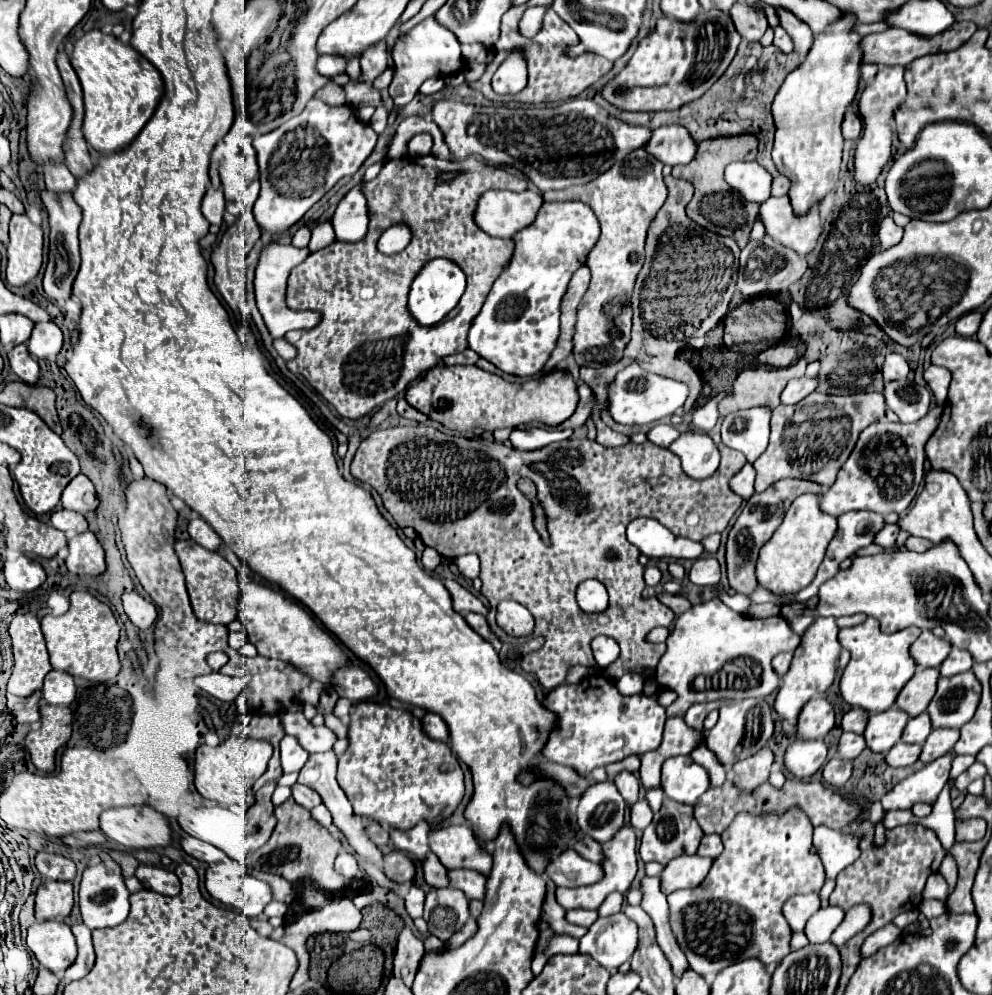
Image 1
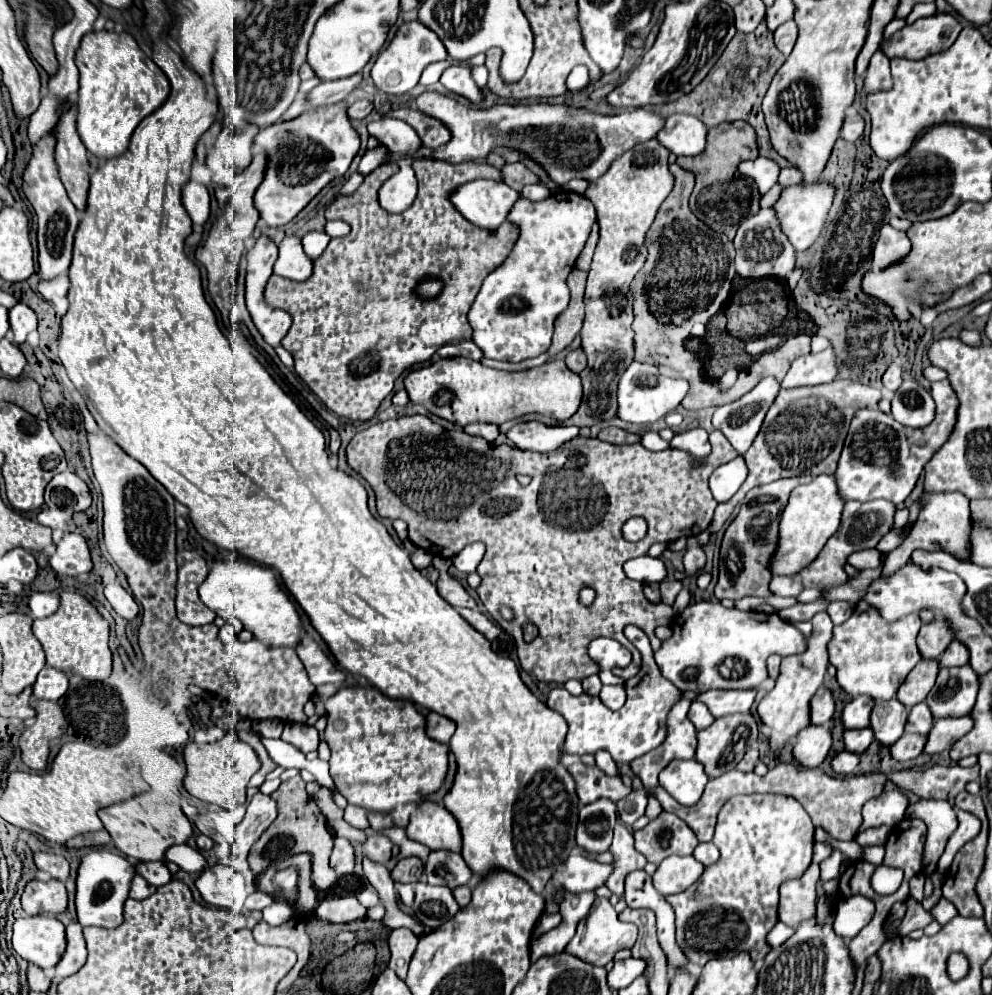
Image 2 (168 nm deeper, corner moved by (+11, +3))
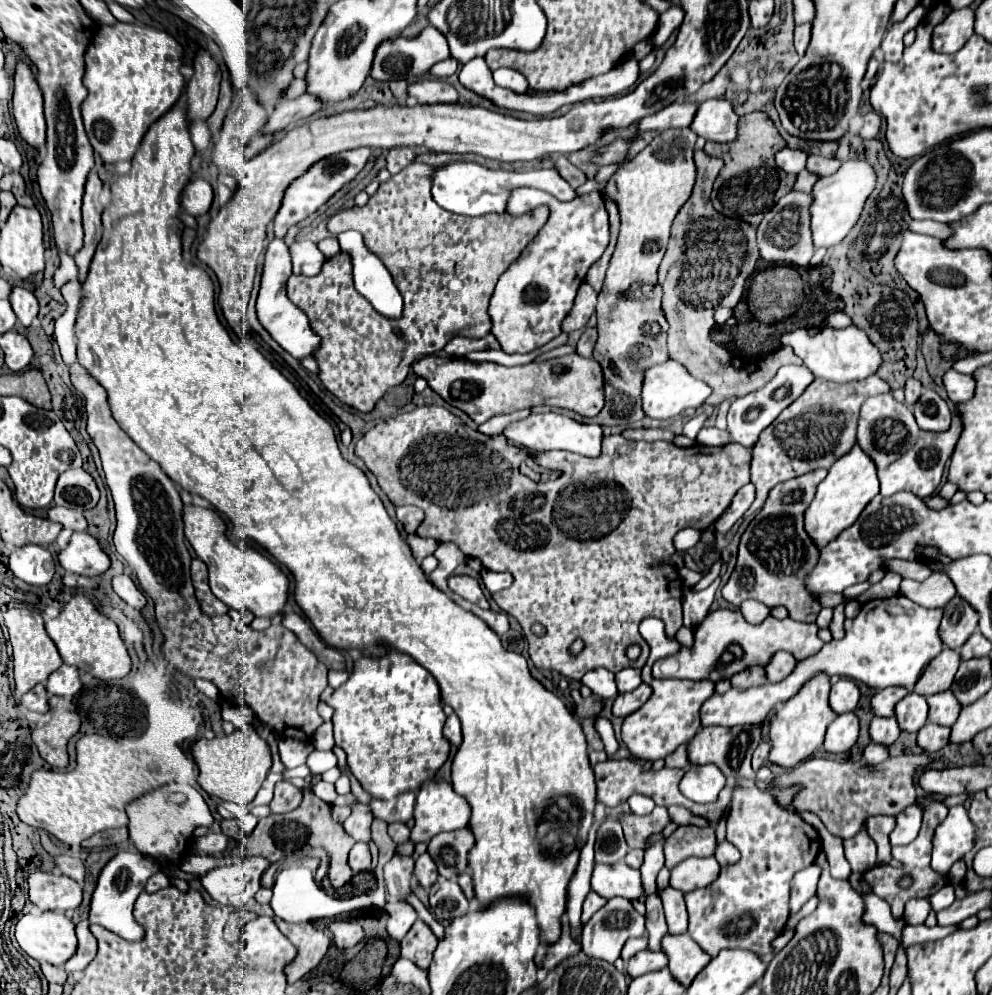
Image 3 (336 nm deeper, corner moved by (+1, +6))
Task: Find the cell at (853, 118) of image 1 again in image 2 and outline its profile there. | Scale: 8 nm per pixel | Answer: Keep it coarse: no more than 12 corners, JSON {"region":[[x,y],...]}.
{"region":[[849,107],[841,137],[857,141],[865,129],[863,117]]}

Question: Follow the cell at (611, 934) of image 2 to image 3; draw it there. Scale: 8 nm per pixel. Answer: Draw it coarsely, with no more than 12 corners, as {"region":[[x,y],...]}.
{"region":[[617,896],[585,924],[587,956],[613,964],[645,916]]}

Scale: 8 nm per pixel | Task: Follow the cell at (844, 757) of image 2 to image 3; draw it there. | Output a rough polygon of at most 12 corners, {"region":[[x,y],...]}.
{"region":[[869,744],[863,750],[867,764],[879,764],[887,758],[887,748]]}

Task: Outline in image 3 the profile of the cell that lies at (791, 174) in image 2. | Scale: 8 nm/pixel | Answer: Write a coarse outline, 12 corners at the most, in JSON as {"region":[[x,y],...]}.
{"region":[[811,154],[807,170],[819,178],[833,174],[841,162]]}

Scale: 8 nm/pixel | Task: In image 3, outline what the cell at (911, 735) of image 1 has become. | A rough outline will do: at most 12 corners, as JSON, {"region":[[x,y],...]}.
{"region":[[949,690],[927,696],[929,722],[951,726],[961,710]]}

